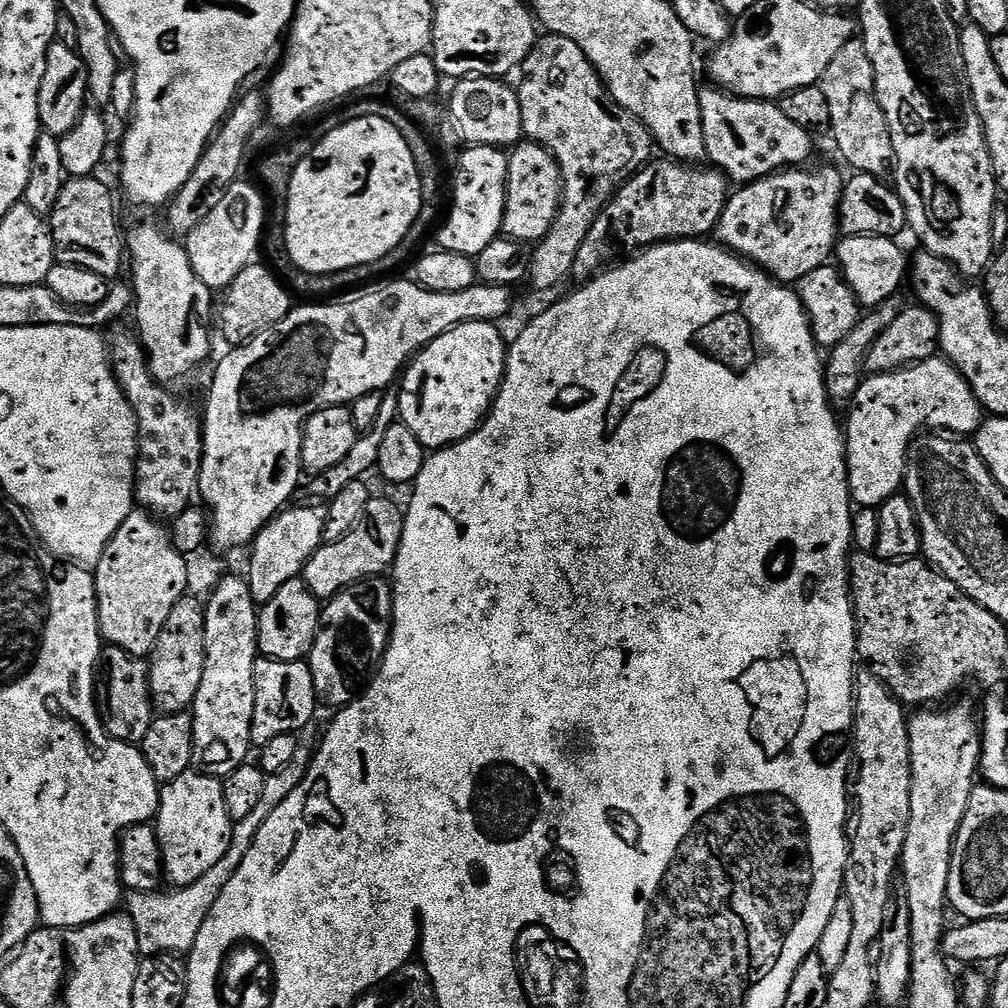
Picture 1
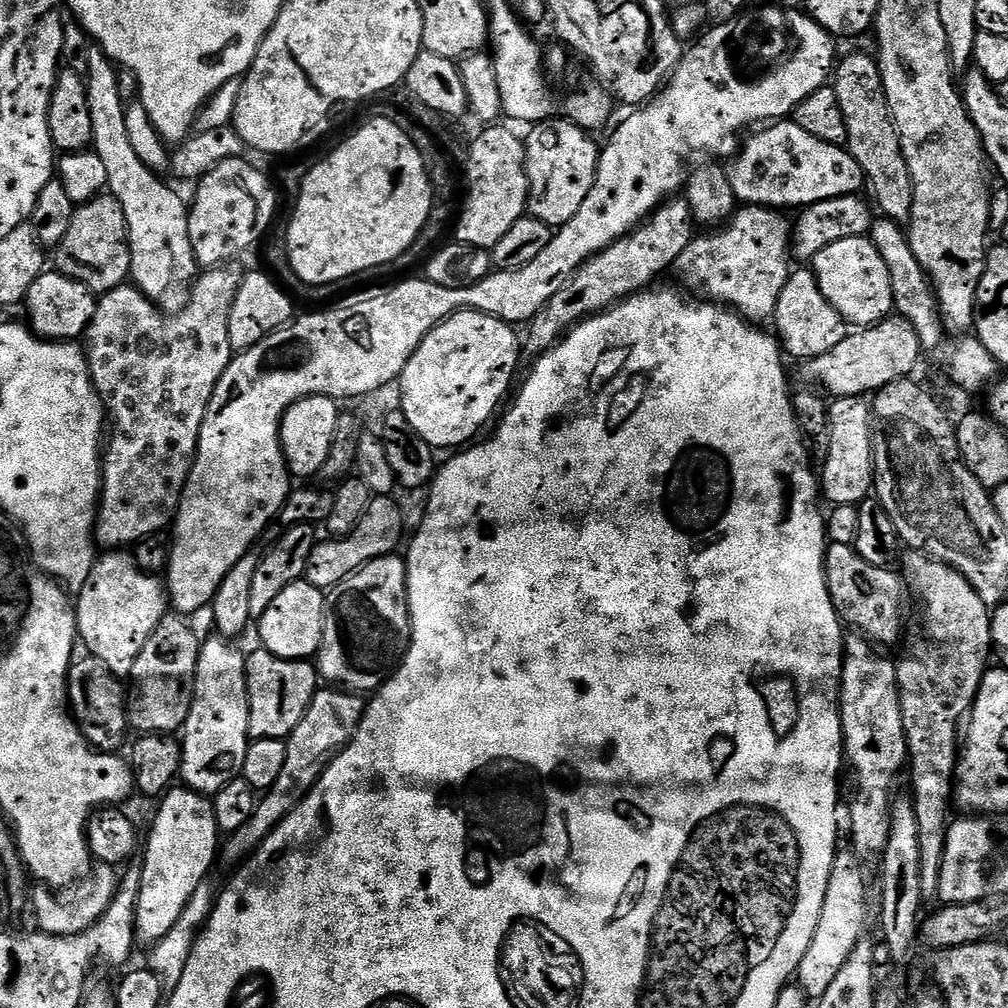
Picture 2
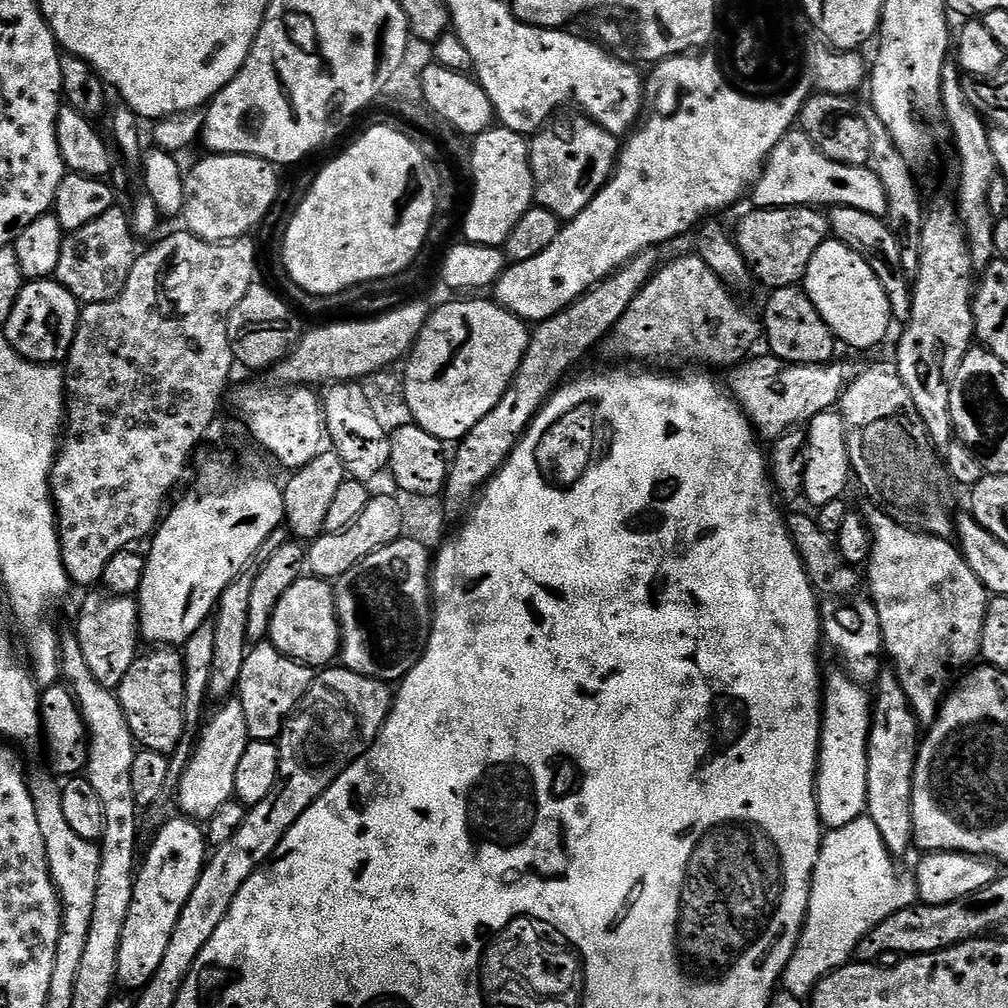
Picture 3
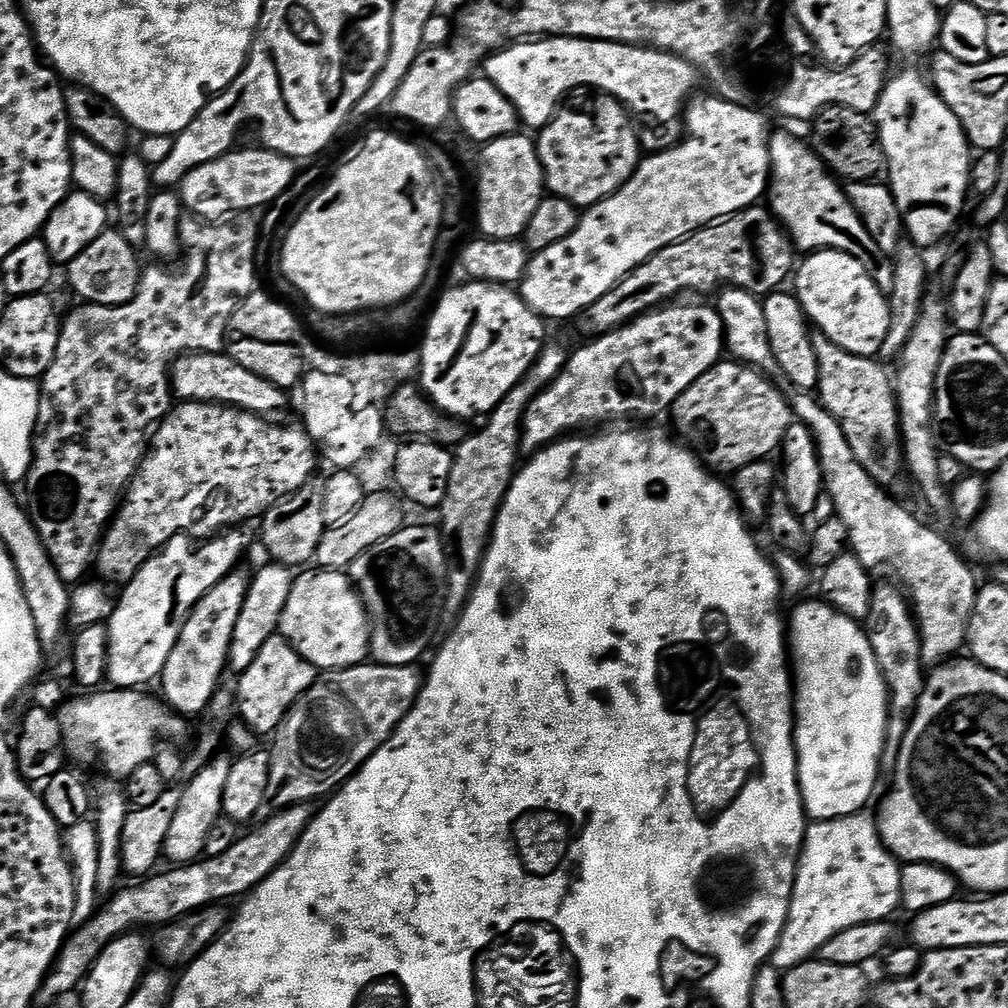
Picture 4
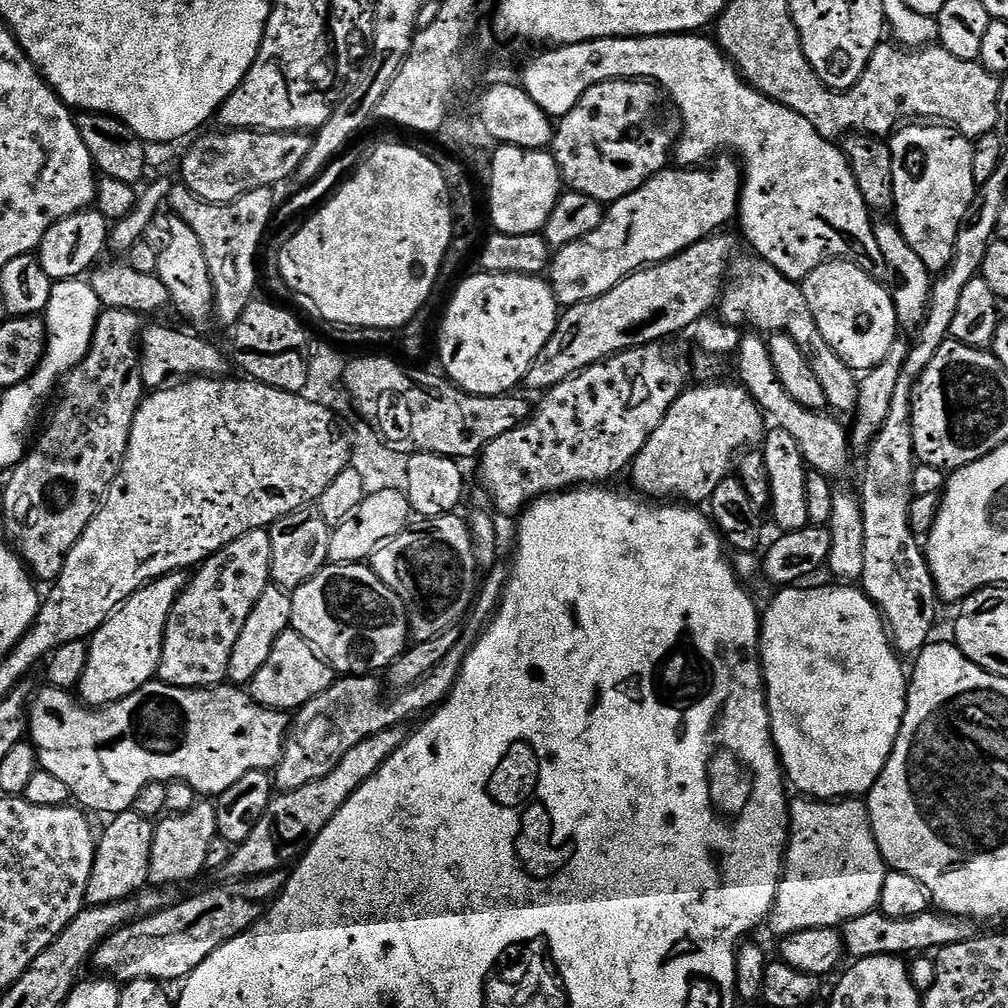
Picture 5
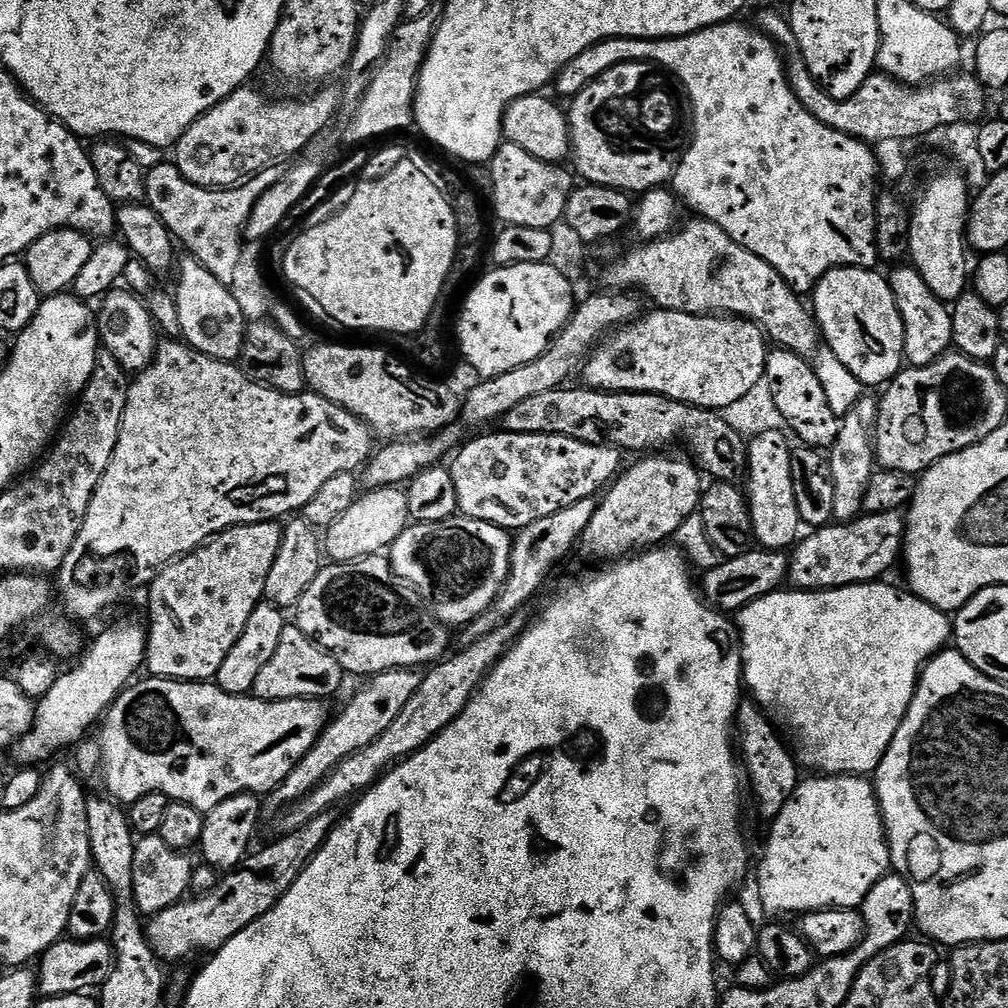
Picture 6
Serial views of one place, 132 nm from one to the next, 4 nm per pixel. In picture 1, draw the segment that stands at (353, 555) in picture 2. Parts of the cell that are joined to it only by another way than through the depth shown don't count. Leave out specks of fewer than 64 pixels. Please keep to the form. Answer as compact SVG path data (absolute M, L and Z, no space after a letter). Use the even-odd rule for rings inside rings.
M385 498L369 500L364 517L350 534L333 544L321 544L310 558L302 573L306 586L318 598L331 598L360 580L383 577L395 565L403 529L404 514L399 512L399 503Z

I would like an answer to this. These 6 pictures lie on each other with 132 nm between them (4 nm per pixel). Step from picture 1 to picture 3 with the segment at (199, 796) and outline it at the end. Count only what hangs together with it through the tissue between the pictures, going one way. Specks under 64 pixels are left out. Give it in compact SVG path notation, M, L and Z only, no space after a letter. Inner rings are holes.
M183 815L165 819L156 829L152 845L143 853L142 863L136 873L134 886L134 902L130 902L130 914L126 914L126 926L122 926L122 942L118 946L117 981L128 988L139 990L154 978L154 970L162 966L162 957L166 954L166 946L170 946L170 934L174 934L174 926L186 906L190 902L190 894L194 894L194 886L202 874L206 863L206 832L197 821Z

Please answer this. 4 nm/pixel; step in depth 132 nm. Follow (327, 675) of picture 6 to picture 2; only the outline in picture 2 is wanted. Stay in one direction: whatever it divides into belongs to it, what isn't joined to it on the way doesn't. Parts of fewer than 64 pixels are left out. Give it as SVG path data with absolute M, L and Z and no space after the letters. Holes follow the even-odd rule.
M257 647L257 652L248 652L248 735L252 740L274 738L284 740L292 735L292 731L302 722L314 694L318 691L318 668L308 660L287 660L270 654L263 648Z

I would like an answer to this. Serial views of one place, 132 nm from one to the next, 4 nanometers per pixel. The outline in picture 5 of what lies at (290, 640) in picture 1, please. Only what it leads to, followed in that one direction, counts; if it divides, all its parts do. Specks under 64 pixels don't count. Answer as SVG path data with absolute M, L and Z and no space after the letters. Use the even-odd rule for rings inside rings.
M367 563L325 564L320 572L291 593L291 631L302 634L315 652L327 660L333 672L345 676L366 676L387 669L404 649L409 647L408 615L394 590L376 577L376 572Z

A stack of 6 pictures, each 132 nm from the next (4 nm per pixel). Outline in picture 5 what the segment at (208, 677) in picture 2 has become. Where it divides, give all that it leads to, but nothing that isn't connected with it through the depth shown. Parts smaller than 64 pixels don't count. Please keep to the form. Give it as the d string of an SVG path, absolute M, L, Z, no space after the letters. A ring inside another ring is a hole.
M197 802L180 816L165 815L154 827L154 842L150 846L149 881L156 886L184 884L206 869L206 854L216 837L216 806L212 802Z

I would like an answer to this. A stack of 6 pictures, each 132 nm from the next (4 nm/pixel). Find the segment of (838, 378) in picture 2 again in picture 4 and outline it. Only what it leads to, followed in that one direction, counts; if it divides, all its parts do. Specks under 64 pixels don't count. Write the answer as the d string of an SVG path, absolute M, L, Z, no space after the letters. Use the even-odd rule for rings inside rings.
M731 358L706 370L684 391L672 403L671 416L682 435L696 440L697 449L704 448L705 465L720 474L734 474L742 466L768 460L771 452L783 445L786 430L794 422L787 395L760 372ZM704 432L712 432L712 437Z

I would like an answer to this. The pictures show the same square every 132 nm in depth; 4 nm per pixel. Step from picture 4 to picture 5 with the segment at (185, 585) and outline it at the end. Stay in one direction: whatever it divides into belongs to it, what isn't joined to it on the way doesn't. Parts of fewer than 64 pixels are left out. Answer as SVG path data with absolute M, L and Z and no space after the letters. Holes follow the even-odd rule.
M180 574L161 576L159 580L151 580L144 588L139 588L129 600L120 605L100 629L93 632L88 644L88 657L86 658L86 670L82 670L78 696L83 703L90 708L105 708L108 704L118 702L134 690L149 684L160 670L160 655L164 649L164 631L166 622L170 616L170 610L176 597L184 588L186 580Z

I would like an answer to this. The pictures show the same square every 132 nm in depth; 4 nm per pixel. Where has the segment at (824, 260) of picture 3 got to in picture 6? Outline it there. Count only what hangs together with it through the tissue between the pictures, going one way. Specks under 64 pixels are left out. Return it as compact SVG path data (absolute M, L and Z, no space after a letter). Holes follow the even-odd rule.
M832 268L816 283L810 296L823 343L869 389L887 385L906 364L902 318L887 275L878 273L871 268Z

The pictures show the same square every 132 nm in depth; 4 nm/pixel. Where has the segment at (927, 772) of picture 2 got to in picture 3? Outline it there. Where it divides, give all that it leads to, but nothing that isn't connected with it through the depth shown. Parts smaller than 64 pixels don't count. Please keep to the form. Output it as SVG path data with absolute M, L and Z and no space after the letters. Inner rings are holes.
M883 510L872 511L876 512L866 516L868 529L872 531L872 553L866 565L866 592L878 610L884 650L887 657L892 658L892 666L906 690L906 696L910 698L910 706L921 725L931 726L950 686L955 685L961 673L971 669L981 655L980 643L990 593L982 586L974 570L970 570L966 558L951 539L917 532Z

